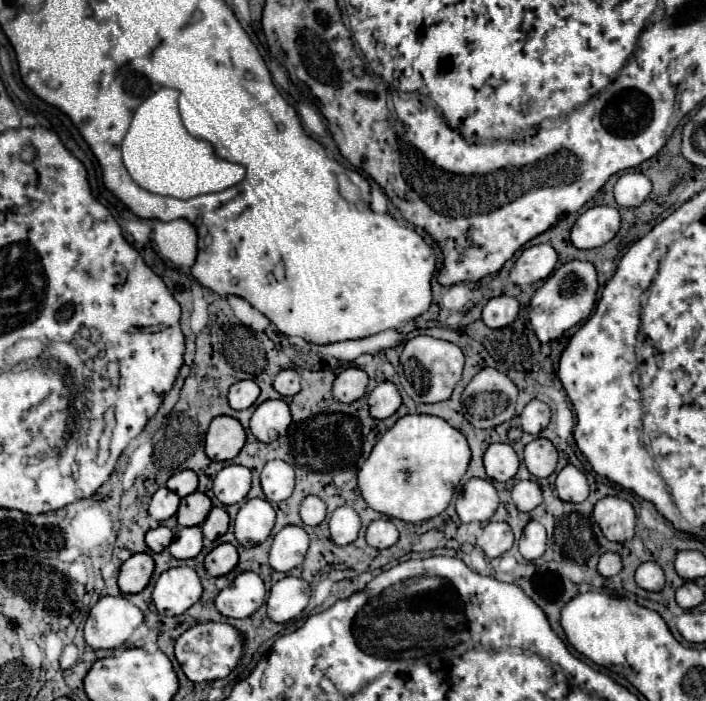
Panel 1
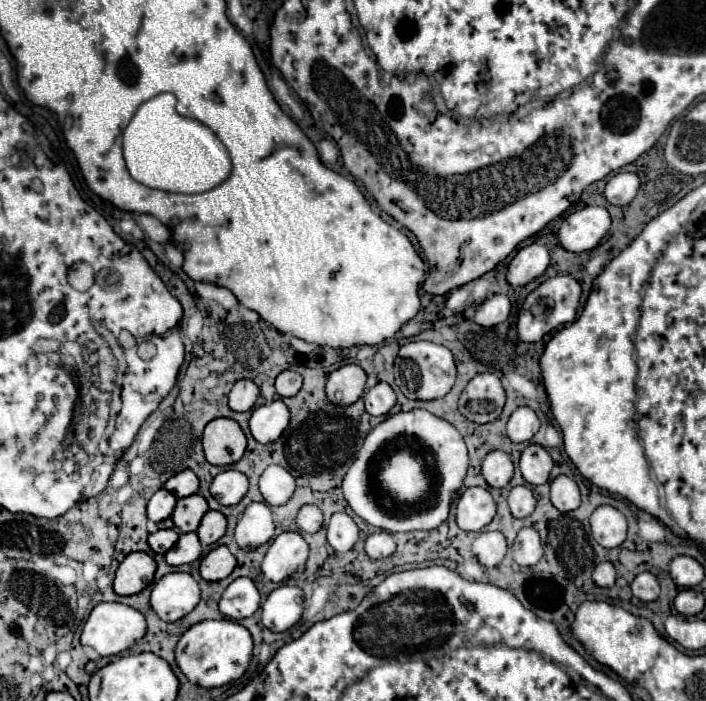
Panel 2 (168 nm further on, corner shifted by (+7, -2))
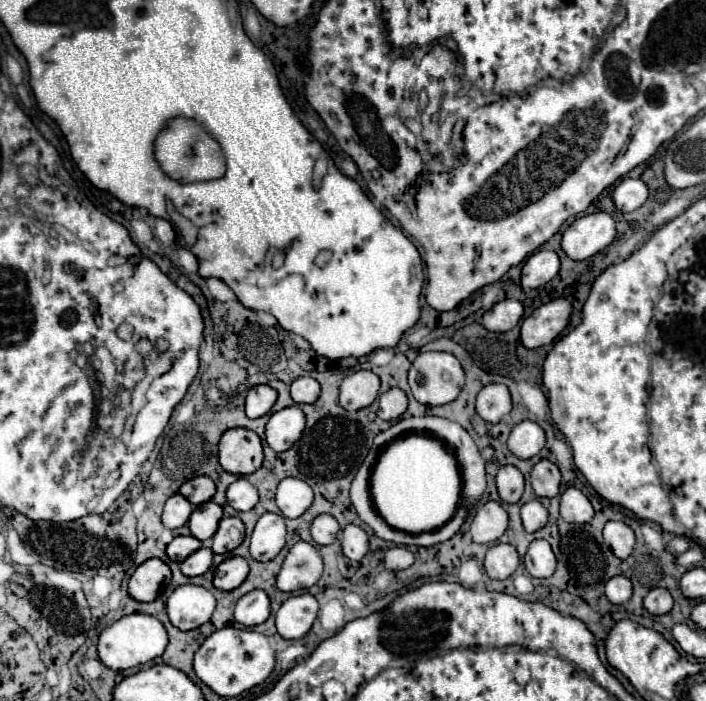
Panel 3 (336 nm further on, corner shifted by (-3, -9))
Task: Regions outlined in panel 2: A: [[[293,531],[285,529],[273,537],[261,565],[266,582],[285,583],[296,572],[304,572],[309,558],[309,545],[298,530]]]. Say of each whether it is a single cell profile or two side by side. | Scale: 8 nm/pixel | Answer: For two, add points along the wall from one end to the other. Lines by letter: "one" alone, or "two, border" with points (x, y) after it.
A: one

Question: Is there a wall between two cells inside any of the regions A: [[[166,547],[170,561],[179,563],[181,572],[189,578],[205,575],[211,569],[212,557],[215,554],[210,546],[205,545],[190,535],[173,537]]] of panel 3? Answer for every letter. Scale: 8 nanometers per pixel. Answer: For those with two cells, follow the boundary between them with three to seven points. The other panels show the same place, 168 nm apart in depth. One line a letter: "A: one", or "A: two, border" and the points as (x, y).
A: two, border (204, 544), (191, 553), (179, 563)

